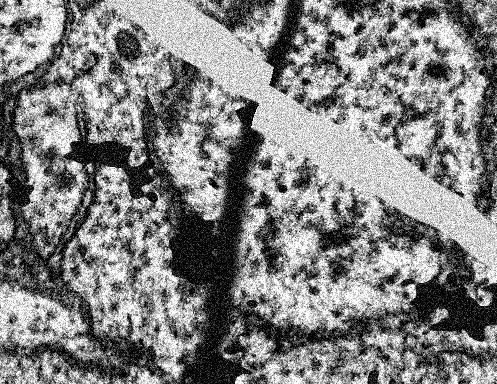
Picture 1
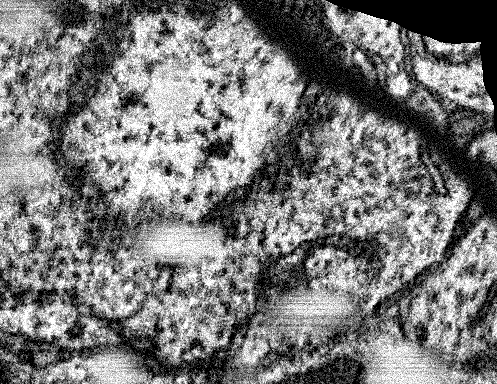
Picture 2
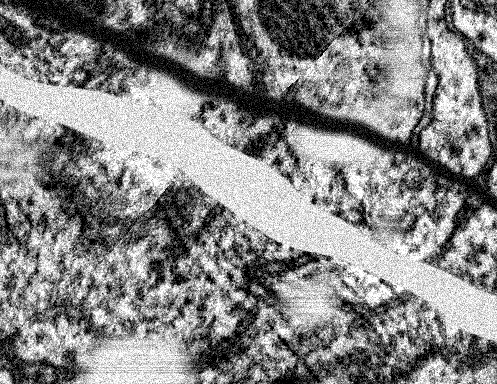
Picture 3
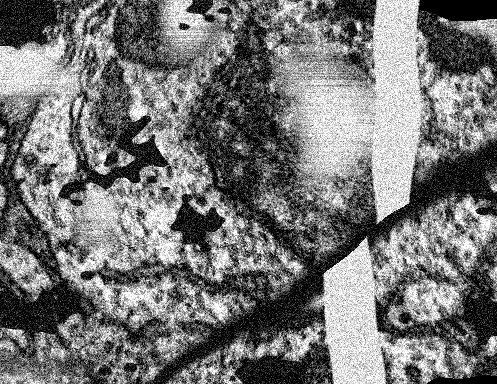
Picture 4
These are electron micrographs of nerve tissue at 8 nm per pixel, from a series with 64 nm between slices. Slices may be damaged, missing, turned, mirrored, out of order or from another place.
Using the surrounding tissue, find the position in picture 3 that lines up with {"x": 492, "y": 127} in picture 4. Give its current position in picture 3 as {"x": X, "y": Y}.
{"x": 48, "y": 77}

